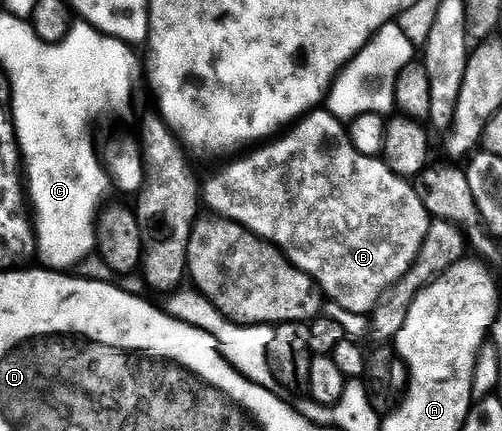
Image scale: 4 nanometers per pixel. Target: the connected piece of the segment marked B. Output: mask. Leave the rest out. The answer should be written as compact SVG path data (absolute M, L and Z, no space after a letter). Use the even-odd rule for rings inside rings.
M318 109L309 112L304 119L292 124L280 137L250 150L244 157L237 157L226 171L215 176L209 184L203 187L203 203L212 214L220 215L223 219L230 219L239 225L243 225L251 233L259 238L274 243L288 259L303 273L313 278L314 283L321 289L322 296L326 300L337 303L343 309L351 309L351 313L369 315L373 313L383 297L388 296L391 290L411 270L413 263L419 257L423 248L424 239L427 237L431 222L431 216L419 201L416 186L410 180L395 174L384 158L376 155L364 155L355 149L355 145L349 140L346 124L337 119L328 109Z

